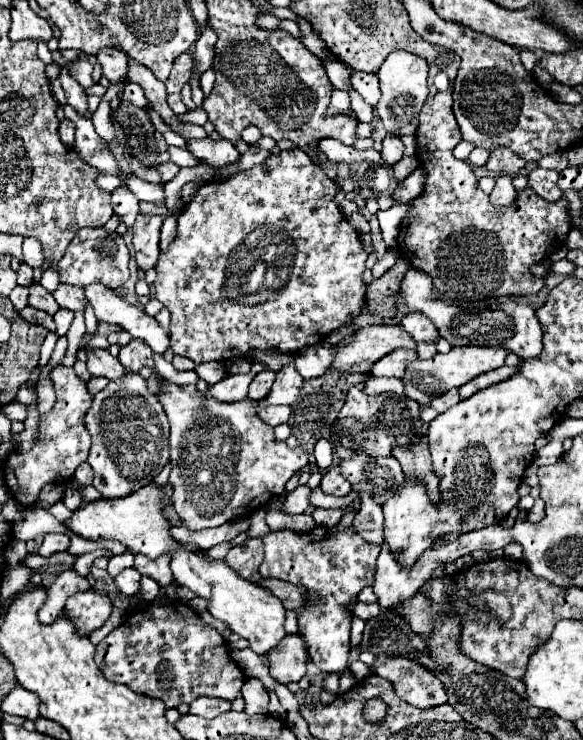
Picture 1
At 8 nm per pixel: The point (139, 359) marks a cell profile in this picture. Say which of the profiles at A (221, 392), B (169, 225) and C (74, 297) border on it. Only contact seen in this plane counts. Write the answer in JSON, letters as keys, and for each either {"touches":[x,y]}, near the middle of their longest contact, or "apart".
{"A":"apart","B":"apart","C":"apart"}

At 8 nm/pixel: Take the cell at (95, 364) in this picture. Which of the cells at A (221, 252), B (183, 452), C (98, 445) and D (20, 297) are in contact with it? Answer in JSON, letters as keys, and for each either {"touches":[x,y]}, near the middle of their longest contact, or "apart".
{"A":"apart","B":"apart","C":{"touches":[118,379]},"D":"apart"}

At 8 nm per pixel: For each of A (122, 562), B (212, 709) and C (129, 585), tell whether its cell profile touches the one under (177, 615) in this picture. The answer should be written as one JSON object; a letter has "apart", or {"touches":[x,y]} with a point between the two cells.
{"A":"apart","B":{"touches":[210,697]},"C":"apart"}

